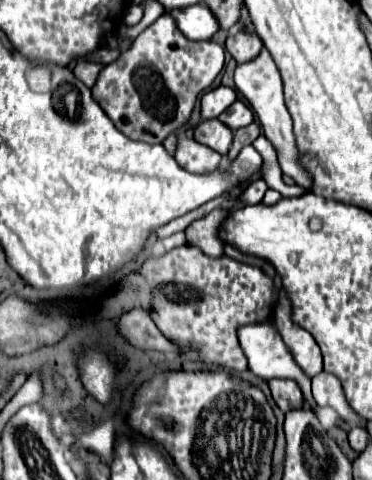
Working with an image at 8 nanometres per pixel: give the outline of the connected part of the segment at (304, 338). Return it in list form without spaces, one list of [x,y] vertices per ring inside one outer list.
[[[281,295],[281,299],[279,299],[275,321],[277,321],[277,327],[281,331],[283,341],[289,345],[295,361],[307,373],[307,377],[315,377],[317,373],[321,373],[323,371],[323,359],[321,359],[319,345],[315,343],[311,333],[303,331],[301,327],[297,327],[291,321],[291,317],[289,317],[289,301],[285,299],[285,295]]]

